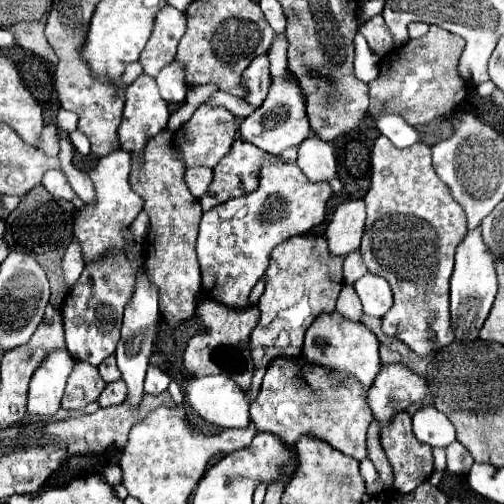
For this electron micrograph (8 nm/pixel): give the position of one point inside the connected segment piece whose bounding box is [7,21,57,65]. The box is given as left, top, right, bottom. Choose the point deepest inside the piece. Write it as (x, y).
(30, 37)

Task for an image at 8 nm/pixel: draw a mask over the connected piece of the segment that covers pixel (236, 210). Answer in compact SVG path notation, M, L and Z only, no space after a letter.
M263 163L257 191L237 197L237 199L229 199L203 213L203 219L199 223L199 237L195 245L198 262L201 265L202 290L213 301L223 303L231 309L249 307L251 289L255 287L259 277L267 271L273 247L291 239L293 235L303 235L315 225L319 225L325 219L325 207L331 195L333 191L327 181L321 181L321 183L309 181L295 163L279 163L279 165Z

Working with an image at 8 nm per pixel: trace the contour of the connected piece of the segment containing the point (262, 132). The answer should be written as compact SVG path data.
M281 33L279 37L273 39L273 45L271 45L267 57L271 63L271 73L275 73L275 75L271 75L273 83L269 87L269 95L255 113L251 113L249 117L245 117L241 121L239 133L241 133L243 141L253 143L261 151L279 155L283 149L299 145L303 139L307 139L311 127L309 127L309 121L305 115L305 99L303 99L299 87L287 79L287 37L285 37L285 33Z

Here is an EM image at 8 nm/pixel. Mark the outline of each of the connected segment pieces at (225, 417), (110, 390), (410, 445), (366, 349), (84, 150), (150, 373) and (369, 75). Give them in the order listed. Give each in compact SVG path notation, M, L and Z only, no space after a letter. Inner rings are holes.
M207 375L191 379L185 387L187 403L205 421L223 429L249 425L249 399L227 375Z
M119 379L119 381L115 381L115 383L109 383L109 385L103 389L103 393L99 395L99 405L101 405L101 407L119 405L119 403L125 401L125 397L127 397L127 387L125 387L125 383Z
M399 411L393 415L391 423L381 427L381 447L393 467L393 489L401 493L411 493L417 485L427 481L433 473L433 455L431 447L423 445L413 433L411 433L411 415L407 411Z
M337 311L333 313L321 313L311 327L305 333L305 347L303 355L307 361L315 365L323 365L327 369L333 369L341 379L343 377L355 377L363 383L365 389L371 387L371 381L375 379L379 371L379 341L373 335L373 331L363 325L361 321L351 321Z
M75 131L75 133L71 133L69 135L69 139L71 139L71 143L73 143L73 147L81 153L81 155L89 155L89 139L81 133L81 131Z
M151 365L149 369L147 369L147 379L145 379L145 393L149 393L149 395L159 395L159 393L163 393L165 389L167 389L167 385L169 385L169 377L159 369L159 367L155 367L155 365Z
M361 31L355 33L355 75L365 83L373 81L379 75L375 73L375 53L371 53Z

